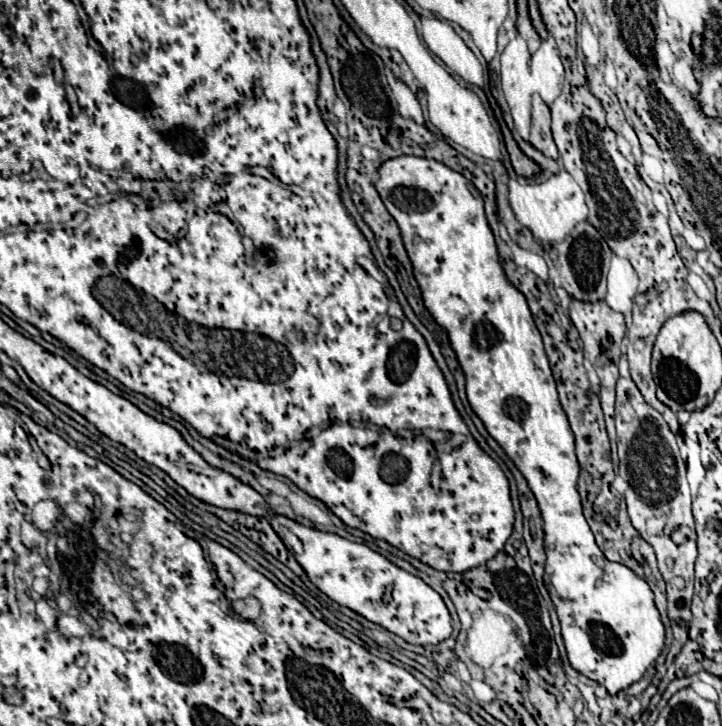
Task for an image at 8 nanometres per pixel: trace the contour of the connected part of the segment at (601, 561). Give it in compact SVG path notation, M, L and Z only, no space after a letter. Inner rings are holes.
M398 156L386 160L380 168L376 188L380 188L380 198L402 230L402 240L412 260L424 304L434 320L448 332L450 344L466 374L466 394L472 410L528 480L528 486L538 500L544 518L544 548L548 556L544 584L562 624L568 660L574 670L602 684L610 694L618 694L638 682L646 668L654 664L664 648L666 630L654 606L650 586L624 564L606 560L582 514L580 494L576 488L580 466L574 452L574 436L560 406L542 336L534 324L528 302L524 294L508 282L502 270L496 240L484 214L482 194L460 172L438 160L420 156Z

